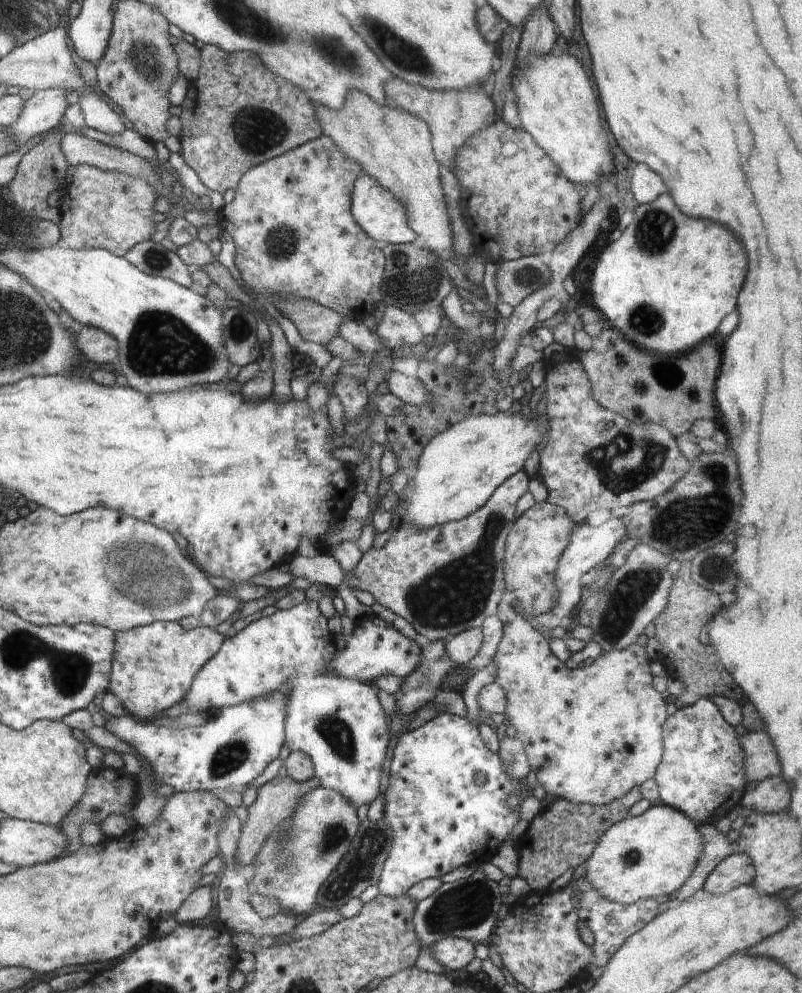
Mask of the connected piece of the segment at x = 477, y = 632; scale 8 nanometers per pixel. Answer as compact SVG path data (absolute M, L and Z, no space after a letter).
M481 628L468 629L445 641L446 654L450 656L456 666L466 665L480 652L480 646L483 645L483 642Z

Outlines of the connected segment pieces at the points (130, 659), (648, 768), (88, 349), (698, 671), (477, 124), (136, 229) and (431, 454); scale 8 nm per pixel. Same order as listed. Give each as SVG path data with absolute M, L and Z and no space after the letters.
M158 621L128 632L117 631L109 692L117 695L134 716L158 719L186 698L194 680L223 649L227 638L227 634L204 625L186 630L176 621Z
M506 600L505 604L500 606L500 614L497 617L504 626L504 636L493 658L494 664L498 666L494 683L506 692L505 716L507 724L514 726L516 729L515 736L522 742L530 768L536 772L537 781L540 782L540 786L544 788L548 795L548 802L556 798L566 798L566 800L574 803L586 803L596 806L609 804L626 796L636 786L643 785L650 778L653 778L656 774L656 768L659 768L660 762L663 760L663 726L667 722L668 712L666 712L666 704L664 704L662 696L652 686L652 676L648 672L646 650L640 648L638 642L634 642L628 648L614 648L610 652L603 652L594 660L593 664L582 666L582 668L576 667L572 670L552 654L552 650L550 650L546 638L542 636L542 632L535 629L527 619L522 618L509 600Z
M85 325L77 338L80 352L96 364L110 364L120 356L118 340L105 330Z
M682 561L680 570L673 575L672 588L668 596L666 608L653 620L655 637L660 642L660 662L670 666L669 672L673 678L682 682L684 689L677 696L684 706L692 705L698 698L709 696L725 696L738 704L742 704L743 691L735 684L730 673L720 662L711 645L704 645L704 634L708 634L708 622L722 608L720 597L711 590L696 584L691 577L690 562Z
M395 75L384 84L384 94L387 94L386 105L390 108L402 108L416 118L420 118L428 125L432 135L432 146L435 147L435 155L446 168L454 169L454 158L460 148L468 142L468 138L475 137L491 126L496 116L496 110L484 91L483 86L472 86L466 90L428 90L424 86L416 86L398 78Z
M82 165L64 200L61 212L61 245L66 248L103 248L125 257L136 245L149 241L158 225L154 221L154 204L160 192L150 182L118 170L102 170L98 166Z
M494 412L494 414L478 414L470 415L464 420L460 420L460 422L456 422L456 424L447 428L444 432L439 432L436 436L433 436L423 448L421 455L419 456L417 462L417 470L415 474L412 476L412 482L410 482L410 486L408 486L408 492L406 492L406 504L404 505L404 516L399 520L399 522L404 522L404 524L408 524L408 526L416 526L418 530L428 530L428 528L432 528L432 526L438 526L438 524L444 524L444 522L460 520L466 517L470 517L472 513L475 513L476 510L482 508L482 506L486 505L489 499L492 497L492 494L496 489L499 488L500 485L503 484L504 481L507 481L508 478L514 476L519 470L523 470L524 462L530 454L534 451L536 446L542 441L543 438L543 428L541 427L540 421L538 421L533 415L533 418L524 418L521 414L510 414L510 412Z

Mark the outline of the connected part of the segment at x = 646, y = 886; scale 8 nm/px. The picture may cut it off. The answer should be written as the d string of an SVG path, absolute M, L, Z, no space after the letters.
M658 804L635 817L626 817L608 829L608 832L600 838L599 845L595 852L586 860L585 878L600 892L602 898L620 902L620 904L632 904L638 900L648 900L648 898L666 899L678 890L692 870L696 868L700 856L702 856L704 844L702 836L698 832L696 825L681 810L675 807Z

